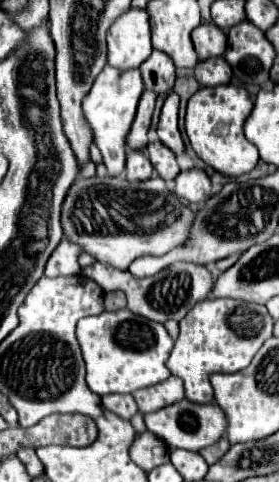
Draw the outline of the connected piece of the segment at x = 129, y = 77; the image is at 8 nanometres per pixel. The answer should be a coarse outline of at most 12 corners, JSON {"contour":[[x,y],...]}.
{"contour":[[105,68],[83,114],[107,172],[125,170],[139,70]]}

